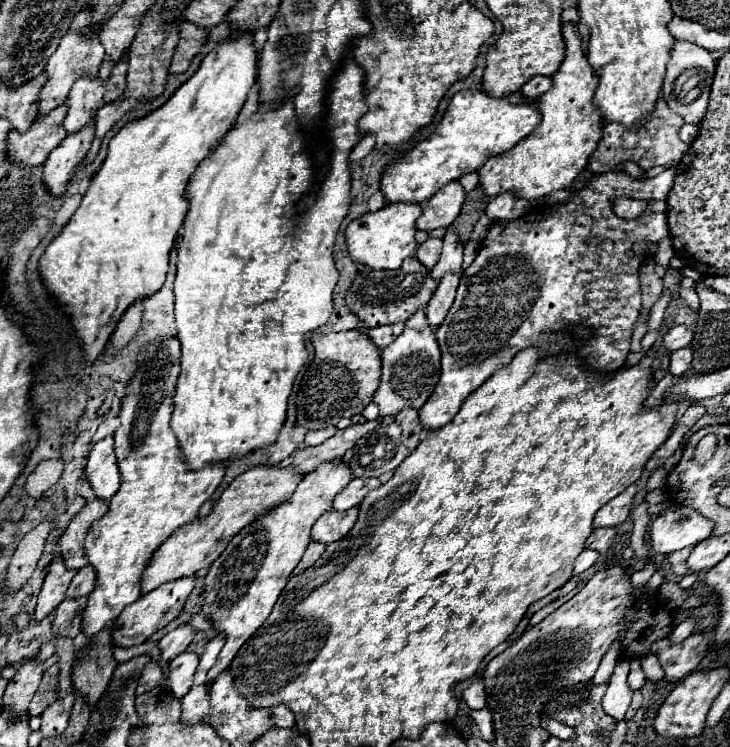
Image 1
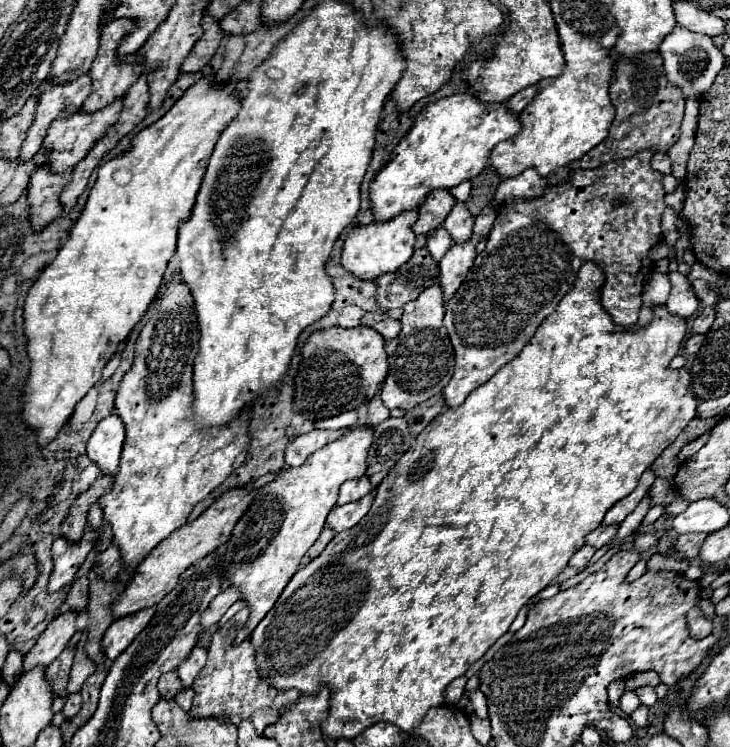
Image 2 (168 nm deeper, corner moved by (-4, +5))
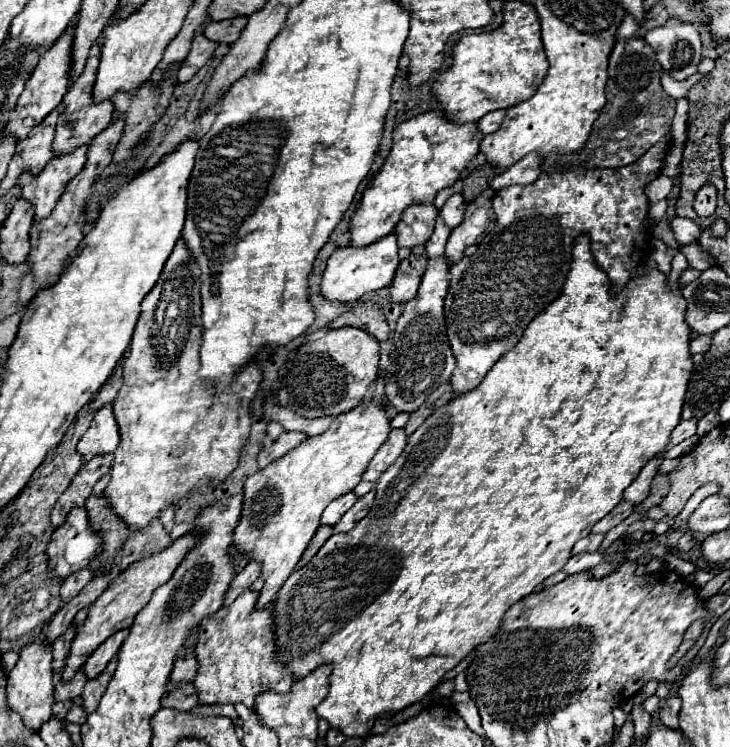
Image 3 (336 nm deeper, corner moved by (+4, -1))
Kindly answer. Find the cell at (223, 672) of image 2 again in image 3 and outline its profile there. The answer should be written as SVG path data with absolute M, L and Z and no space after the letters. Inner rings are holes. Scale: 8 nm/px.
M245 589L229 607L221 607L215 615L205 619L199 629L197 641L197 677L195 689L199 705L215 703L243 703L247 709L253 709L255 697L265 691L275 691L279 695L289 693L293 685L291 671L275 659L273 643L273 619L271 603L265 609L255 611L257 593Z

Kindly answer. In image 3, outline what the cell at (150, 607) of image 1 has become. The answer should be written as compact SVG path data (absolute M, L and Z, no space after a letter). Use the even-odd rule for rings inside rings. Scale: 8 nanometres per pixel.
M121 629L121 631L113 633L107 641L103 641L103 643L91 653L91 657L89 657L89 659L85 661L85 665L83 665L83 671L85 671L85 675L87 675L89 679L97 677L97 675L107 667L107 663L117 655L117 651L119 651L119 647L123 645L123 641L125 641L127 635L129 635L129 629Z

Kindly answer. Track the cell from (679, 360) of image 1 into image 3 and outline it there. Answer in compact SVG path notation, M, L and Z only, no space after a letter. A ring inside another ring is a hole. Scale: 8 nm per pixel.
M697 335L697 337L693 337L691 343L689 343L691 355L705 353L709 349L709 345L711 345L711 339L713 339L713 335Z

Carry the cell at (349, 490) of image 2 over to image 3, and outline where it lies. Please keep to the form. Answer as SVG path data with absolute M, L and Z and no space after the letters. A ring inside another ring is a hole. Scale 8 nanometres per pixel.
M351 491L351 493L345 493L341 497L337 497L331 505L327 505L327 509L323 511L321 515L321 523L327 523L327 525L335 525L339 521L339 517L349 511L349 507L357 501L357 495Z

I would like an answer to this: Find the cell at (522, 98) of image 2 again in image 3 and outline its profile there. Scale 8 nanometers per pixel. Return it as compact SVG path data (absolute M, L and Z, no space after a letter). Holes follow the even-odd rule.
M495 109L495 111L487 113L485 117L479 119L479 129L481 129L485 135L497 131L497 129L501 127L503 119L505 119L505 113L507 113L507 109Z

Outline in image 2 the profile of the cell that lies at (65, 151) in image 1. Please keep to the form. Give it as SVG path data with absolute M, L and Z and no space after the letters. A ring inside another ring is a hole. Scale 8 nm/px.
M47 165L39 167L37 173L31 175L27 187L27 203L29 203L29 221L35 231L45 229L51 221L55 221L61 215L59 193L63 191L63 185L67 185L69 179L71 171L55 175L47 169Z

